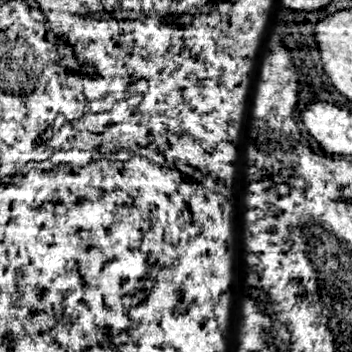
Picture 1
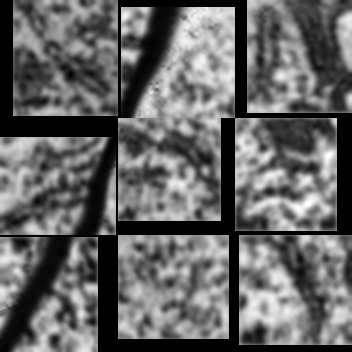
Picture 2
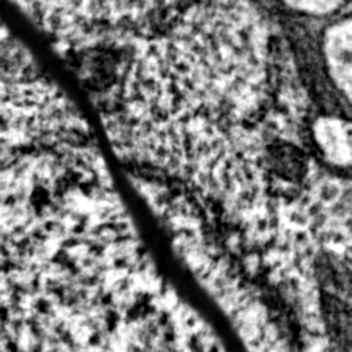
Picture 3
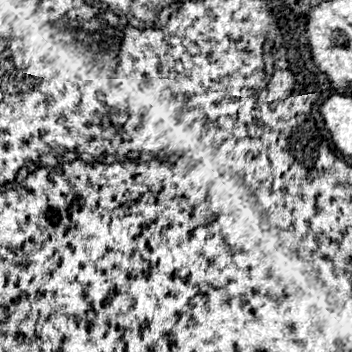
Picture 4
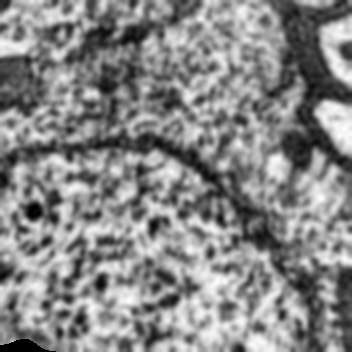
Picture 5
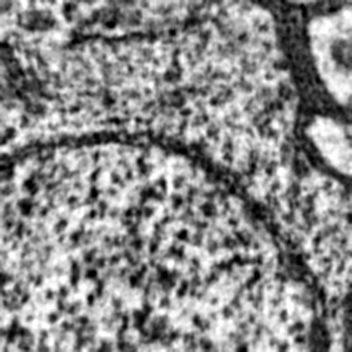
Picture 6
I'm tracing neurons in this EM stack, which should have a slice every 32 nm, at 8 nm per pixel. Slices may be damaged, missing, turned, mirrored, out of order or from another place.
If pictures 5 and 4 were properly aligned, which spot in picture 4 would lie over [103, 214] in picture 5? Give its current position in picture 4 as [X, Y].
[128, 228]

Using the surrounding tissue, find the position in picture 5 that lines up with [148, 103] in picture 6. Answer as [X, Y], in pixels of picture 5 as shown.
[149, 103]

